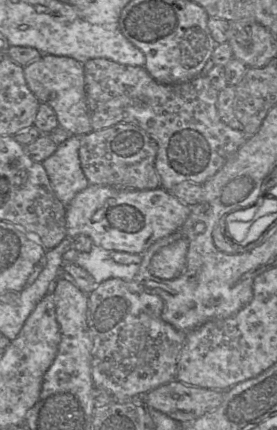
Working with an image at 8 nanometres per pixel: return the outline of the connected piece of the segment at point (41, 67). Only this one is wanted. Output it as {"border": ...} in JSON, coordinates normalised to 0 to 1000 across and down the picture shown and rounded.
{"border":[[[152,128],[87,156],[87,172],[134,230],[199,258],[217,295],[260,316],[296,316],[336,302],[310,240],[303,149],[256,133]]]}

